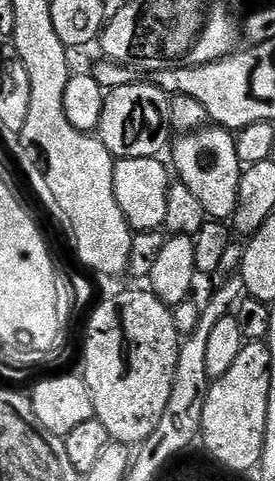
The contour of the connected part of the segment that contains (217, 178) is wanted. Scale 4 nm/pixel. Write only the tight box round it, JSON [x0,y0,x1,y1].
[171,126,244,221]

